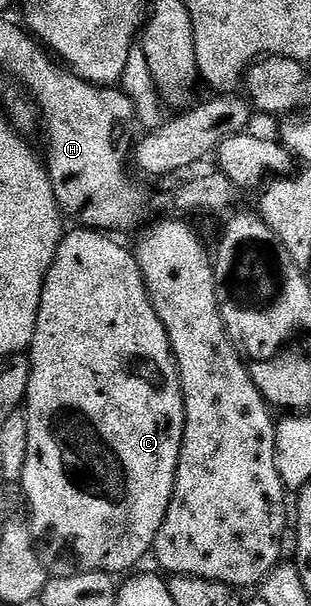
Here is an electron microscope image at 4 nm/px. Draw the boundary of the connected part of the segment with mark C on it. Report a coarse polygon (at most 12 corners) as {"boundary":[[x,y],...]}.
{"boundary":[[64,234],[21,488],[48,572],[130,572],[175,492],[169,333],[118,238]]}

